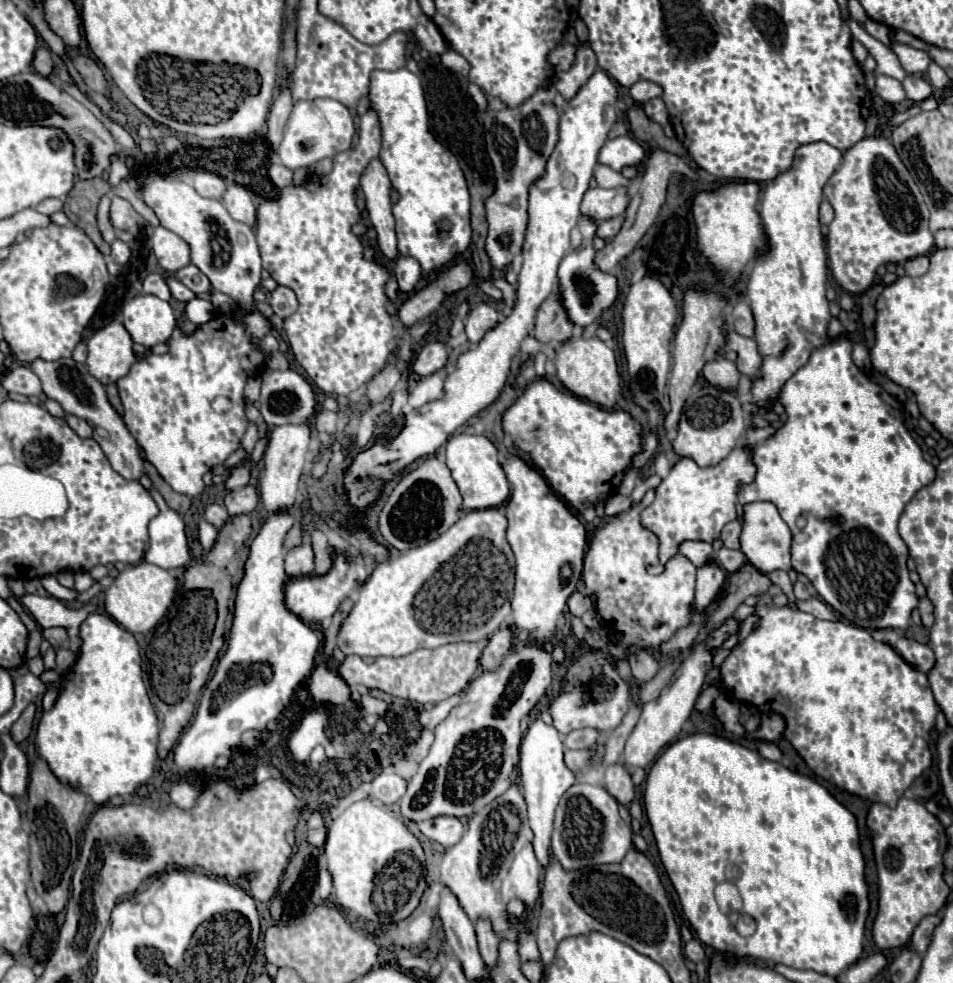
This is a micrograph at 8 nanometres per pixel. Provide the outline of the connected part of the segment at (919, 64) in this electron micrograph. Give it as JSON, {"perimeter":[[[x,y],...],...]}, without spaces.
{"perimeter":[[[891,38],[891,50],[897,54],[901,66],[907,72],[917,72],[917,74],[927,72],[929,54],[925,50],[917,50],[917,48],[913,48],[909,44],[901,44],[901,42],[897,42],[893,38]]]}

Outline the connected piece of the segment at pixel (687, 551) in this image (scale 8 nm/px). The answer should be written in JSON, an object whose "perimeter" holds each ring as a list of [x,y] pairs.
{"perimeter":[[[685,540],[683,544],[679,544],[679,552],[683,556],[687,556],[695,566],[703,566],[711,558],[715,558],[715,552],[713,552],[711,544],[699,542],[699,540]]]}

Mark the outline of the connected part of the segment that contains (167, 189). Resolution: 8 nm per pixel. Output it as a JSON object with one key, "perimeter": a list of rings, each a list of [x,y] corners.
{"perimeter":[[[153,176],[141,182],[141,198],[153,208],[159,224],[191,246],[191,262],[211,280],[217,292],[227,294],[239,306],[253,306],[253,290],[261,282],[261,256],[255,242],[255,232],[247,224],[233,220],[221,200],[203,198],[185,182]]]}

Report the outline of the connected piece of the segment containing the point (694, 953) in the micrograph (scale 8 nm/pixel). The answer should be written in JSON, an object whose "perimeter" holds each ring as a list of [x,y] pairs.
{"perimeter":[[[697,938],[689,940],[689,942],[685,944],[685,954],[687,954],[687,958],[689,958],[689,960],[693,960],[693,962],[699,962],[699,960],[703,960],[703,958],[705,958],[703,944],[701,944]]]}

